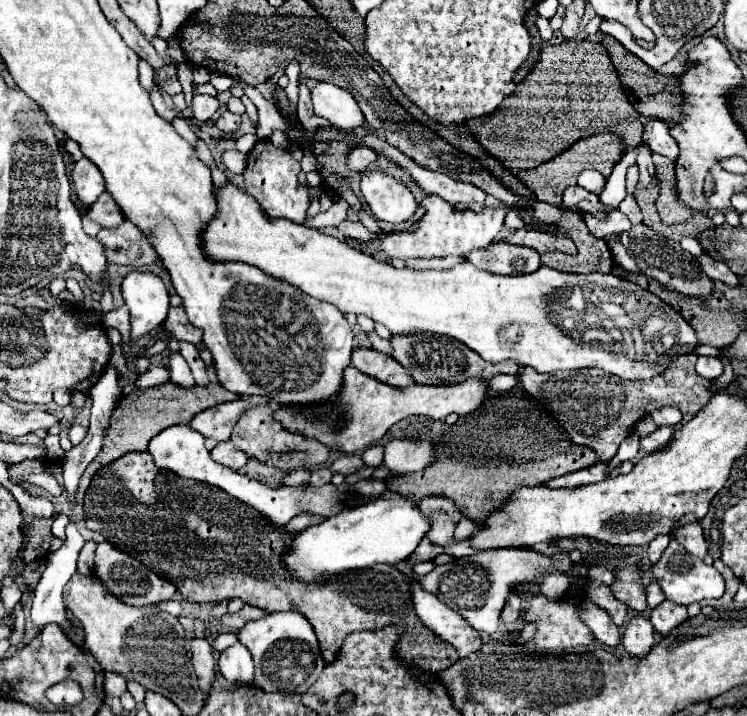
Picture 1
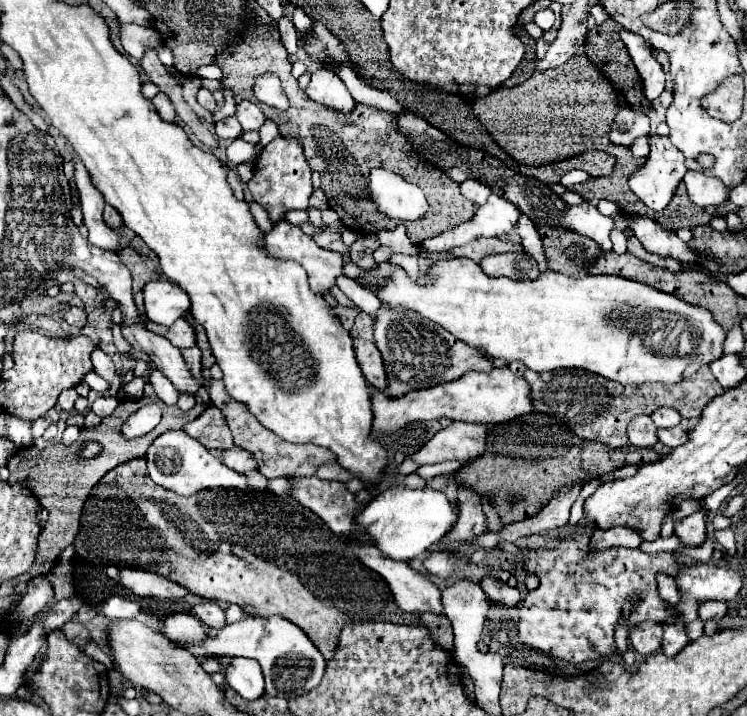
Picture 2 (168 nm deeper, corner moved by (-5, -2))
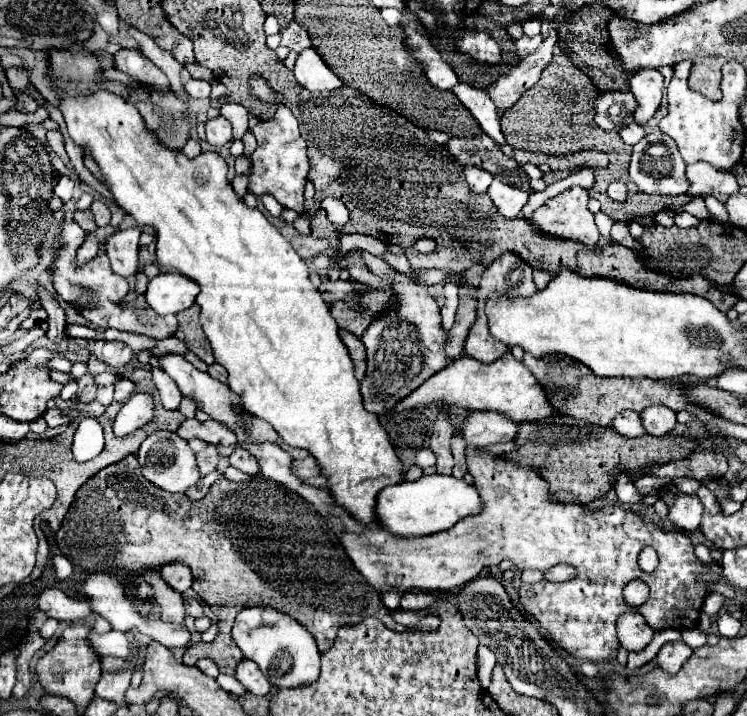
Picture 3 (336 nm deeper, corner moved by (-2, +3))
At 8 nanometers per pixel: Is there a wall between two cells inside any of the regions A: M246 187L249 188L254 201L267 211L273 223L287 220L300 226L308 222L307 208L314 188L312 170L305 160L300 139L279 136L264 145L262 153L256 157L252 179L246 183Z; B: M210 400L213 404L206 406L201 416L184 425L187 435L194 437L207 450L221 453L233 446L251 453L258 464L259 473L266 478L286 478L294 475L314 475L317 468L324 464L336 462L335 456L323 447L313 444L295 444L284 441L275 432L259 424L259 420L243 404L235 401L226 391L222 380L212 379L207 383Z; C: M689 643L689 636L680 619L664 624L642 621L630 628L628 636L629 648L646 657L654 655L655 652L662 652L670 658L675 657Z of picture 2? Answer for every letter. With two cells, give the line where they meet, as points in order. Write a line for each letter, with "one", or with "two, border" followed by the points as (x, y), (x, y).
A: two, border (306, 210), (289, 209), (281, 217), (282, 219)
B: two, border (211, 404), (214, 404), (224, 416), (234, 445)
C: two, border (662, 624), (663, 635), (659, 648), (660, 651)

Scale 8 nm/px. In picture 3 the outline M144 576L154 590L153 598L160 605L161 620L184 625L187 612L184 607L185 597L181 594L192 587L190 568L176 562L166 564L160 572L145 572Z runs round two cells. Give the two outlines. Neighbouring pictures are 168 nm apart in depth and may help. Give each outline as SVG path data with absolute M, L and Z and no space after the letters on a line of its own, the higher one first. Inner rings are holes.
M180 562L166 564L160 573L161 580L168 584L170 588L176 590L176 592L182 594L192 587L193 576L186 564Z
M159 571L145 572L144 576L154 590L153 598L160 605L161 620L184 625L187 617L184 607L185 597L161 580Z

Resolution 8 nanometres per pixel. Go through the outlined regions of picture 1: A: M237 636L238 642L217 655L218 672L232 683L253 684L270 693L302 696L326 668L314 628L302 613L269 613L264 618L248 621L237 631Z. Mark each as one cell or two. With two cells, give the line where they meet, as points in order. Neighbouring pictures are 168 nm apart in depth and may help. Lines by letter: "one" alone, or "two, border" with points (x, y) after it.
A: two, border (239, 640), (251, 654), (253, 660), (253, 683)

